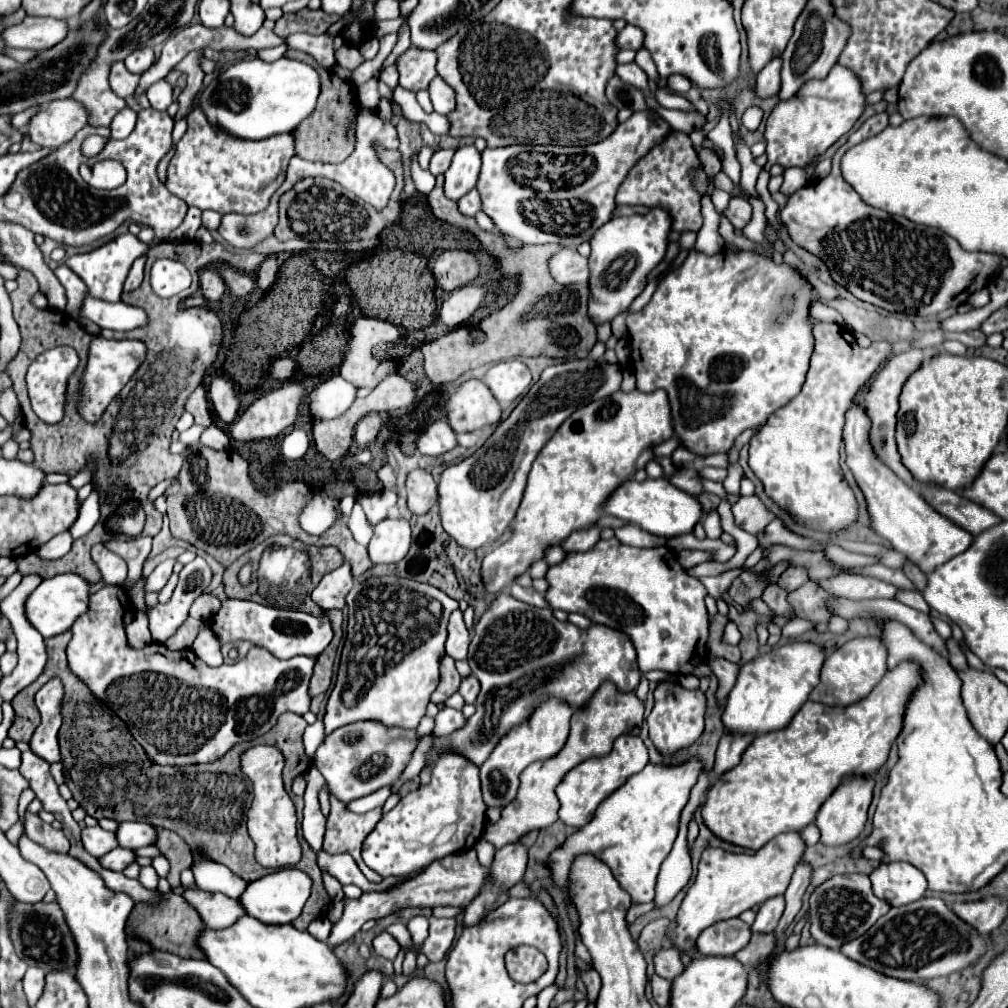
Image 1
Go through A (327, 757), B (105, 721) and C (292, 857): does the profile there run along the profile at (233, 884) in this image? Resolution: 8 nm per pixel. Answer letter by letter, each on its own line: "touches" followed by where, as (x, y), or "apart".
A: apart
B: touches (220, 864)
C: apart

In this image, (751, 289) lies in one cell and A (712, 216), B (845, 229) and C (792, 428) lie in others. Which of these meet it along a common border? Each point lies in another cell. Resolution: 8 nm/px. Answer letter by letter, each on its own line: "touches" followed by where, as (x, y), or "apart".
A: touches (707, 252)
B: apart
C: touches (804, 381)

